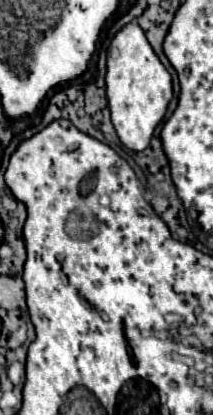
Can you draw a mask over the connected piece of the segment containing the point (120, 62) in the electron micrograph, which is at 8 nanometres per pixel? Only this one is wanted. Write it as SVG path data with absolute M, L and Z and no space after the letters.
M132 22L124 26L112 40L108 50L108 72L106 72L106 96L112 112L112 124L118 138L130 150L146 150L154 128L164 118L168 104L174 96L172 76L154 54L142 28Z

